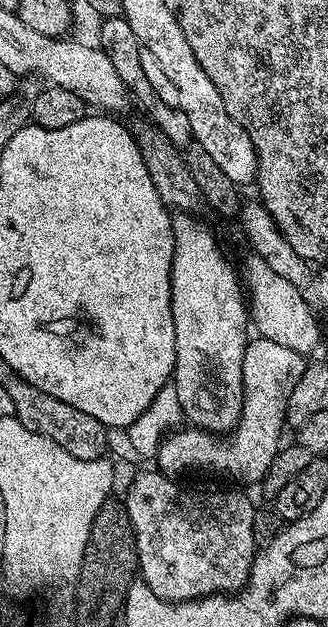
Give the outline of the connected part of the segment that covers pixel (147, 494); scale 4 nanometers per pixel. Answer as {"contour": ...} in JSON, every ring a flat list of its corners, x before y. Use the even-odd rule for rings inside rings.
{"contour":[[160,470,152,471,139,473,130,482,129,493,123,499,137,543,140,579,158,598,170,602,201,600,205,596,232,594,244,588,258,547,253,533,255,504,241,492,200,492]]}

